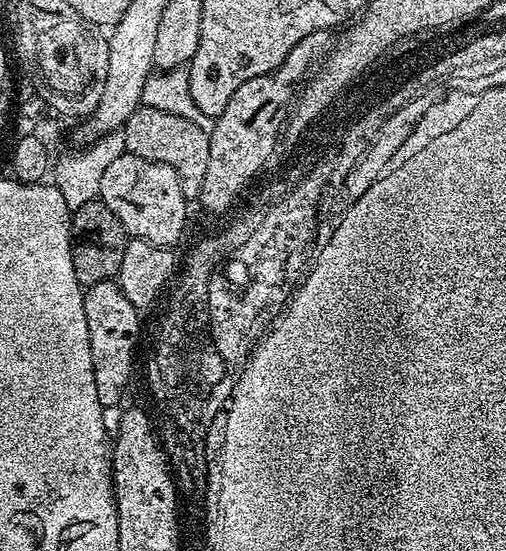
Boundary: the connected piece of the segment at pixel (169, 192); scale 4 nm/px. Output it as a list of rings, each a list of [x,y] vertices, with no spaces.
[[[129,152],[114,158],[114,162],[106,166],[98,199],[114,210],[114,218],[122,222],[129,237],[160,247],[170,247],[174,239],[180,239],[183,212],[190,206],[190,201],[182,194],[178,174],[174,174],[170,166],[138,158]]]

